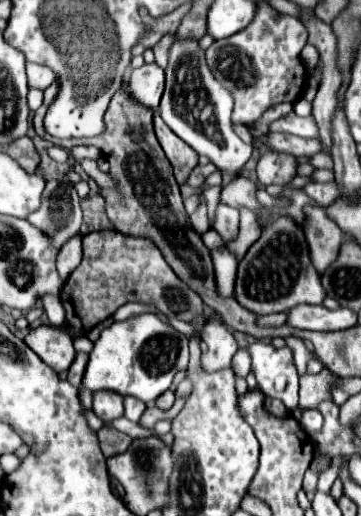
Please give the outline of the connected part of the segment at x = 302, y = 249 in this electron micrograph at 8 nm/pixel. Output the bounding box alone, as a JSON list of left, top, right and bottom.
[236,217,326,315]

